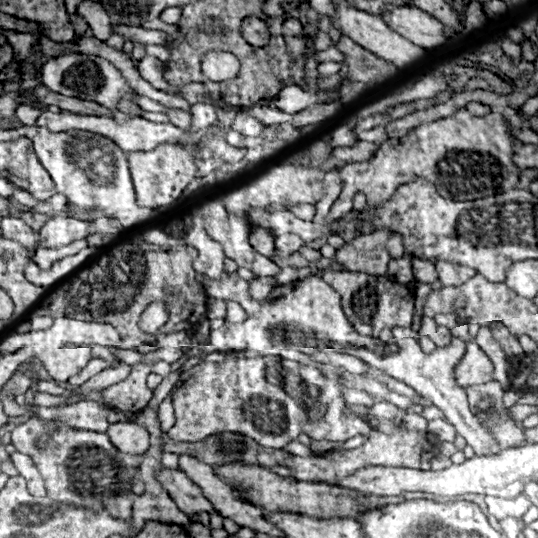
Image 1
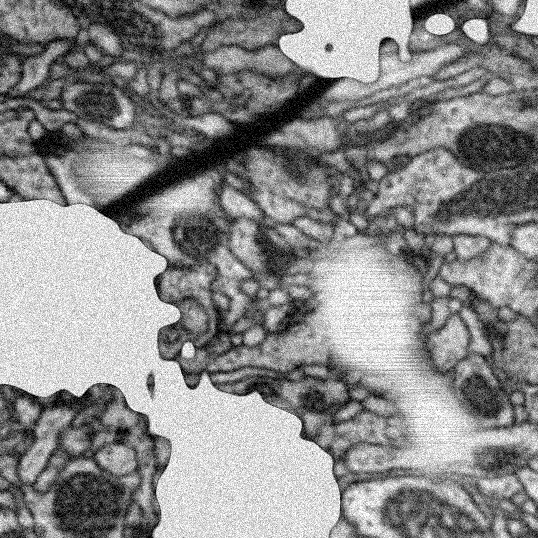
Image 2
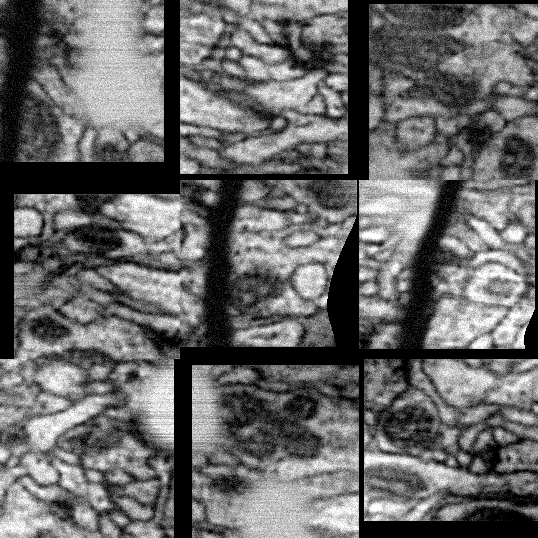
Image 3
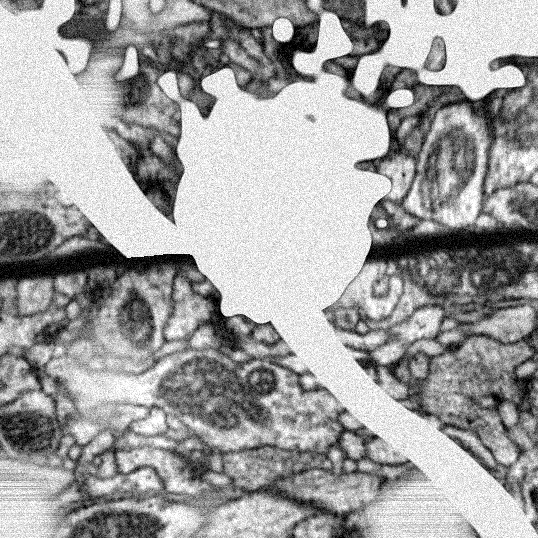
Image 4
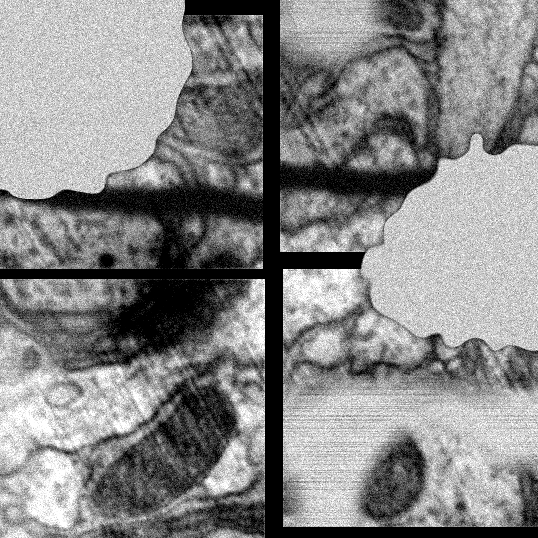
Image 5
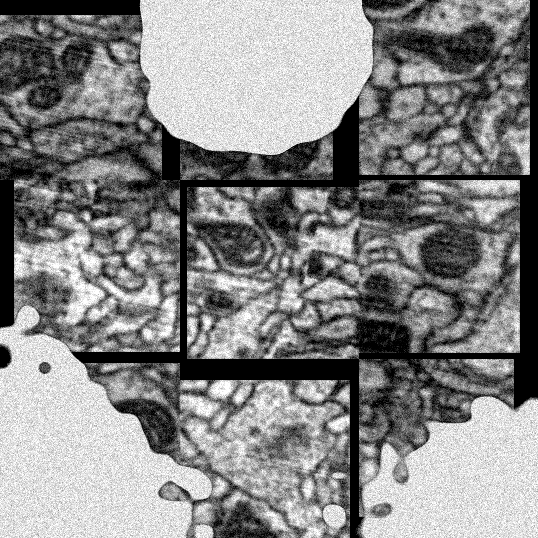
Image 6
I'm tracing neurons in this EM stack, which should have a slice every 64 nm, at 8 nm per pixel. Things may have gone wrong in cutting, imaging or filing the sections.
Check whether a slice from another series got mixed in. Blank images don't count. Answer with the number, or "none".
5

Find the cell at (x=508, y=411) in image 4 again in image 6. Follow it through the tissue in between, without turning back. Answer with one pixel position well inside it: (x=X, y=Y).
(x=307, y=486)

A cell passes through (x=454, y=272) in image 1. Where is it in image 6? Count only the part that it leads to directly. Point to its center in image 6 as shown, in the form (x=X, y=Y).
(x=408, y=100)

